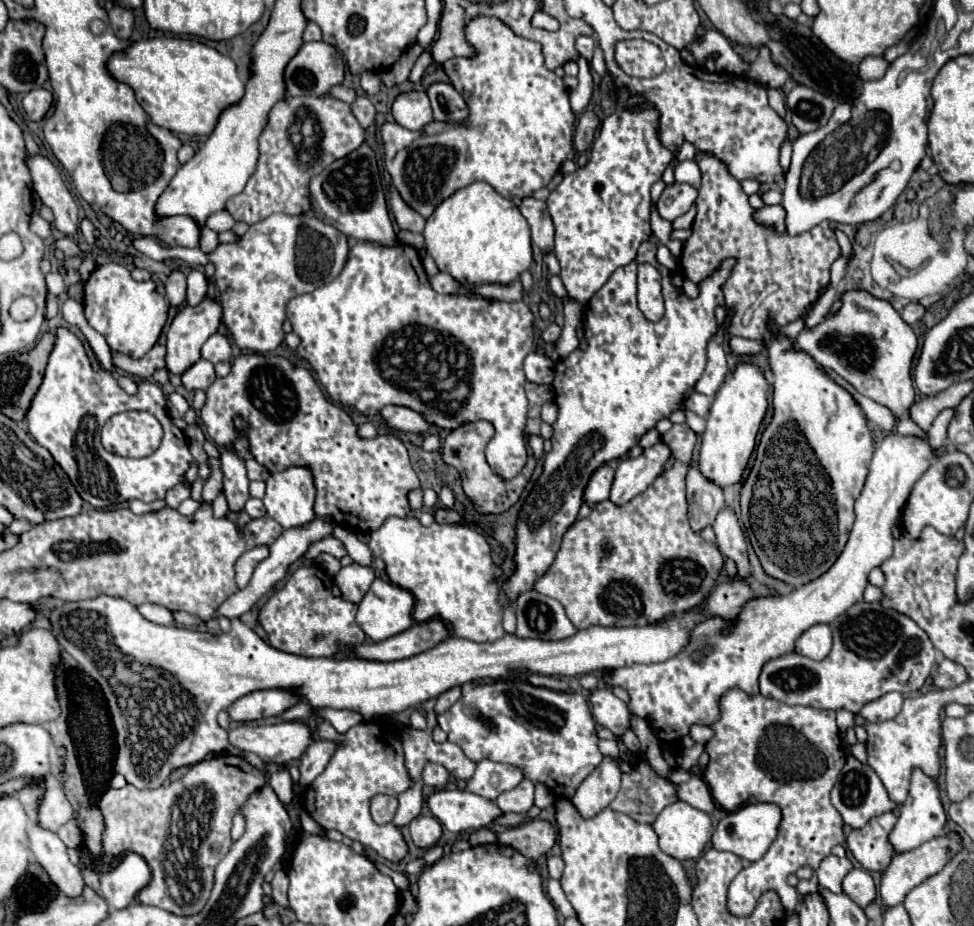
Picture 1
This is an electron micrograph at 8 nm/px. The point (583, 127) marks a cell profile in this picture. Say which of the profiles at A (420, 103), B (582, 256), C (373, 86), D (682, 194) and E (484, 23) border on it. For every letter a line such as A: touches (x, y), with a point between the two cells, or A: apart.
A: apart
B: touches (594, 137)
C: apart
D: apart
E: touches (572, 136)

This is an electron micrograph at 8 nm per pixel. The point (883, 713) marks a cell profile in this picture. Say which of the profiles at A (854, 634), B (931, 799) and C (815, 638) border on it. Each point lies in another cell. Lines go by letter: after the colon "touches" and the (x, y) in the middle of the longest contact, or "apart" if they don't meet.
A: touches (881, 696)
B: apart
C: apart

